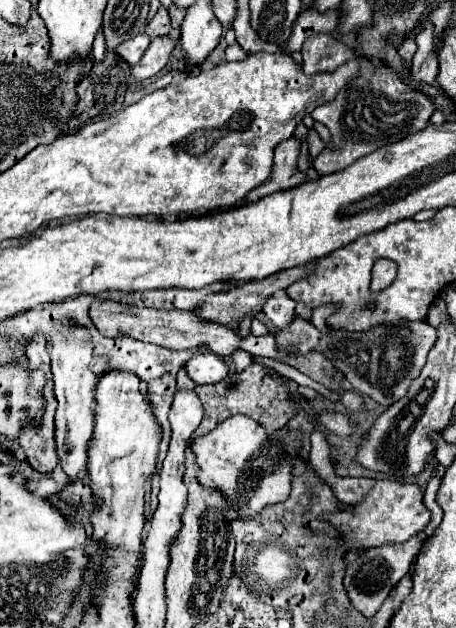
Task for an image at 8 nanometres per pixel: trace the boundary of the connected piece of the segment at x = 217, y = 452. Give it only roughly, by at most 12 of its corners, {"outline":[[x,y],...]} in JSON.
{"outline":[[230,416],[192,450],[248,520],[290,494],[300,436]]}

